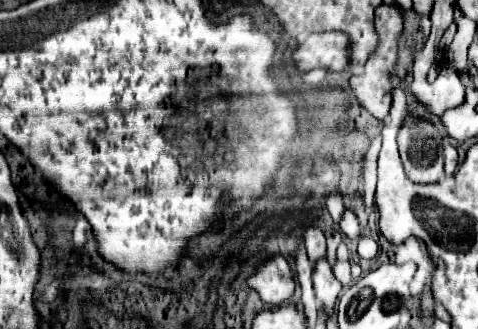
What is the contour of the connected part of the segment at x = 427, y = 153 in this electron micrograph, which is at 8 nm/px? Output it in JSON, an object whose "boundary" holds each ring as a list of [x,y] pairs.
{"boundary":[[[407,114],[405,124],[397,134],[399,154],[407,176],[413,182],[439,182],[443,172],[443,144],[445,134],[429,120]]]}

